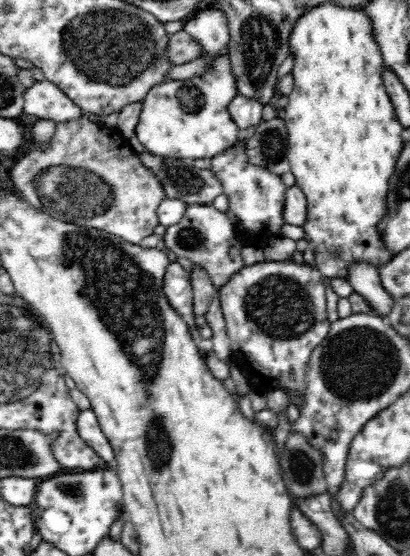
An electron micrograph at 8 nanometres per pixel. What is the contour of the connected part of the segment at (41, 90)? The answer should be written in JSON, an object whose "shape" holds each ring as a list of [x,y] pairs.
{"shape":[[[47,79],[36,81],[33,86],[25,88],[23,97],[25,97],[25,102],[23,102],[23,114],[25,115],[51,120],[56,124],[81,118],[87,118],[93,122],[100,120],[97,114],[84,115],[75,101],[69,99],[61,88]]]}

